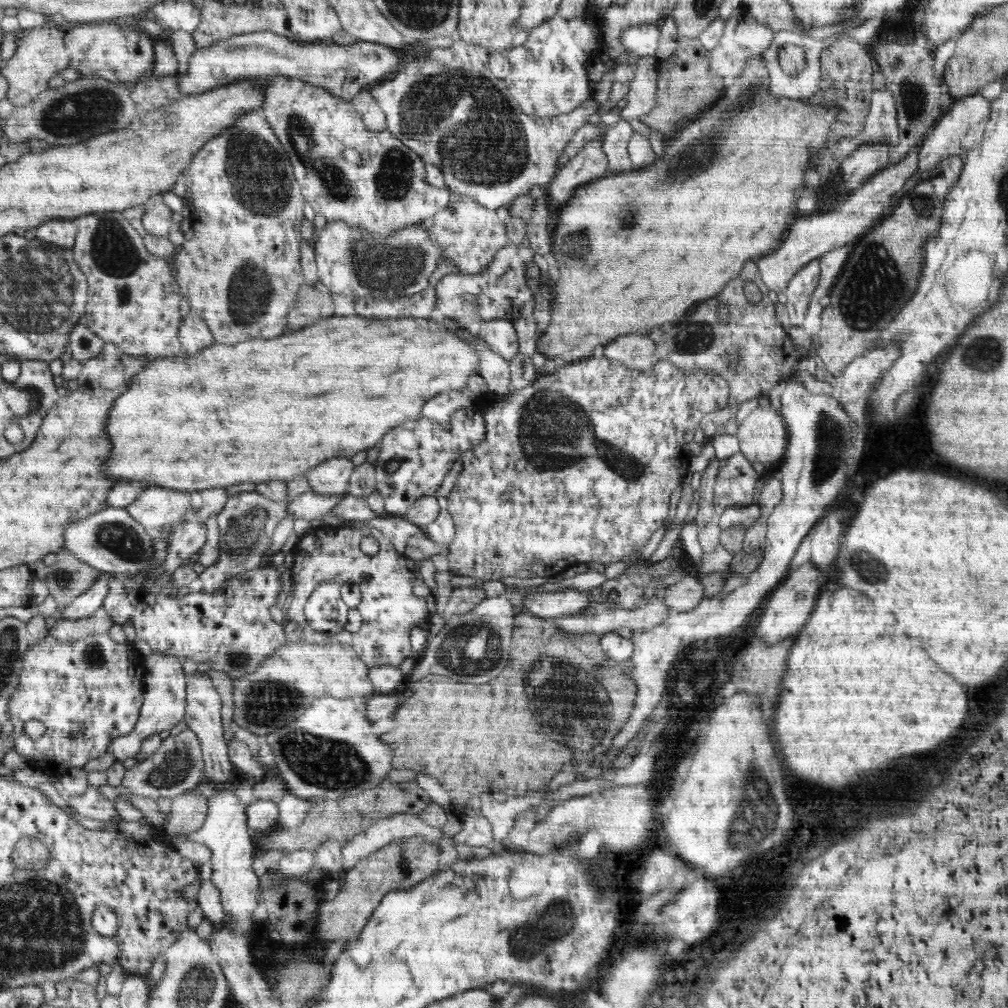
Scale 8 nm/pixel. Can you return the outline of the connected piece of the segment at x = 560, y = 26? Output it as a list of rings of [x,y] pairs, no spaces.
[[[556,13],[550,20],[529,31],[526,41],[506,52],[511,71],[505,79],[507,89],[520,109],[534,118],[569,114],[591,99],[588,66],[600,58],[602,36],[592,27],[592,13],[572,19]]]

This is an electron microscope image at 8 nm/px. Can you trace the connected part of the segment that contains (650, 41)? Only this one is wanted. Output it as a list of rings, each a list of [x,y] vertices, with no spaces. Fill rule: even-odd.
[[[657,23],[630,26],[620,34],[625,52],[639,57],[654,56],[660,40],[660,26]]]

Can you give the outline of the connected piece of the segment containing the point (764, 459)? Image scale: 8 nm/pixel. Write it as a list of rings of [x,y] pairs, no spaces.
[[[758,406],[737,428],[740,452],[757,467],[776,468],[786,454],[789,432],[783,416]]]

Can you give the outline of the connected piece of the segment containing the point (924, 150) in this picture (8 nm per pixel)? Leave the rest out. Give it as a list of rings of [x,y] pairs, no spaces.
[[[980,94],[965,95],[952,104],[952,108],[946,112],[931,132],[926,136],[920,152],[918,152],[918,170],[914,174],[928,175],[930,170],[938,167],[940,160],[949,155],[963,157],[967,151],[974,148],[980,142],[985,130],[985,123],[990,118],[990,100]]]

